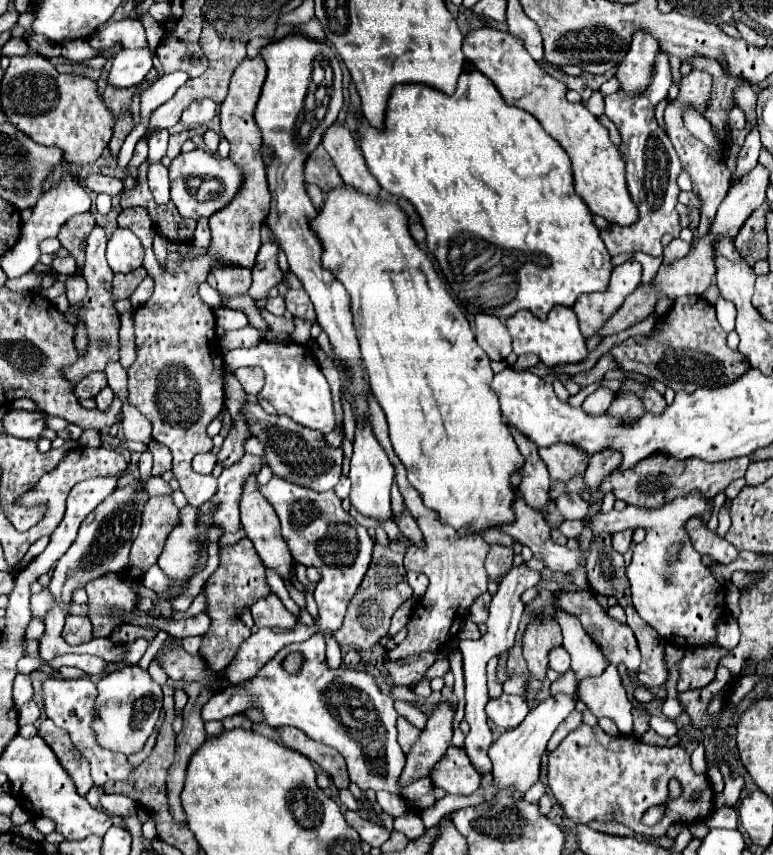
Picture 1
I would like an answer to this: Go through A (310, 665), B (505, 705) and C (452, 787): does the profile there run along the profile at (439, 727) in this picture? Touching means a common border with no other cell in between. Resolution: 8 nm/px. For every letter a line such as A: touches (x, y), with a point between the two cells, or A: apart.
A: touches (401, 771)
B: apart
C: touches (438, 761)

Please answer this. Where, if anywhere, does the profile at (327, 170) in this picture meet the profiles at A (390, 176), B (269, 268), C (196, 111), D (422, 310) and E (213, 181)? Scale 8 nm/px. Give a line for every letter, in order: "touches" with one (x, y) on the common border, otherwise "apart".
A: apart
B: apart
C: apart
D: touches (333, 187)
E: apart

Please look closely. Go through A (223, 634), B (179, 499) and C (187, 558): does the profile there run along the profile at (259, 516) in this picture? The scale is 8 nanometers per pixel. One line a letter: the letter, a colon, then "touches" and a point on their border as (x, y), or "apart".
A: touches (256, 551)
B: apart
C: apart

